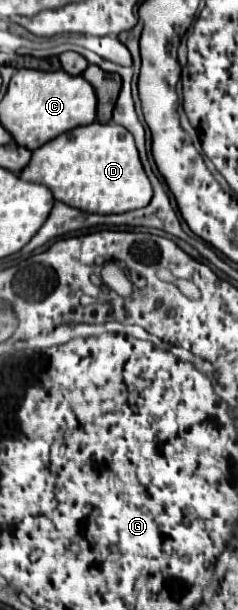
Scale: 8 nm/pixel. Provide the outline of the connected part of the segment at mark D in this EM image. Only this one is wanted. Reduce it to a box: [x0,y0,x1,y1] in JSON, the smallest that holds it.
[21,122,153,214]

